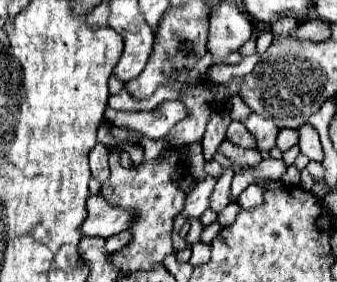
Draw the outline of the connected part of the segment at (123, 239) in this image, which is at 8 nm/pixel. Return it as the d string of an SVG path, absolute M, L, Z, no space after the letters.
M129 231L117 233L117 235L113 235L113 237L109 237L109 239L107 239L107 243L105 243L105 249L107 249L109 253L121 251L121 249L125 249L125 247L129 245L129 241L131 241L131 239L133 239L133 235L131 235Z

